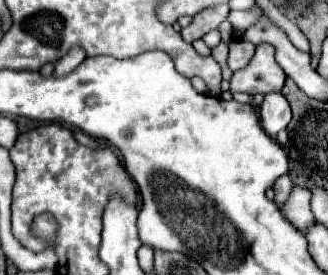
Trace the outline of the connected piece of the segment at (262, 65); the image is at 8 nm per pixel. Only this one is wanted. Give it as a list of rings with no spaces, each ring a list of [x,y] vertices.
[[[262,43],[256,47],[250,63],[234,73],[230,81],[230,93],[244,91],[250,95],[266,95],[272,91],[280,91],[284,79],[284,69],[274,59],[274,47]]]

